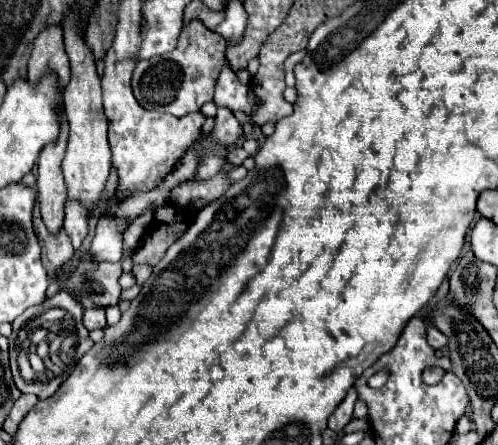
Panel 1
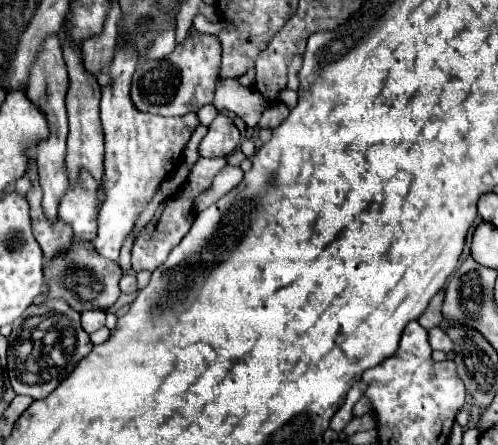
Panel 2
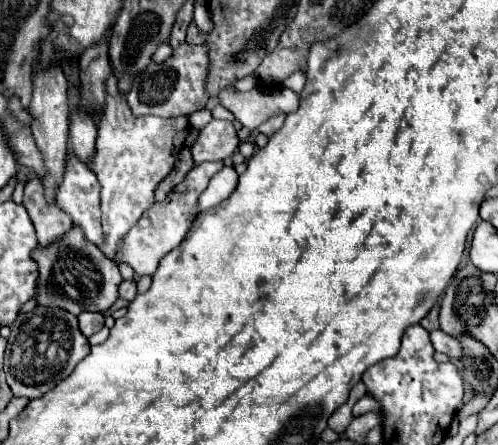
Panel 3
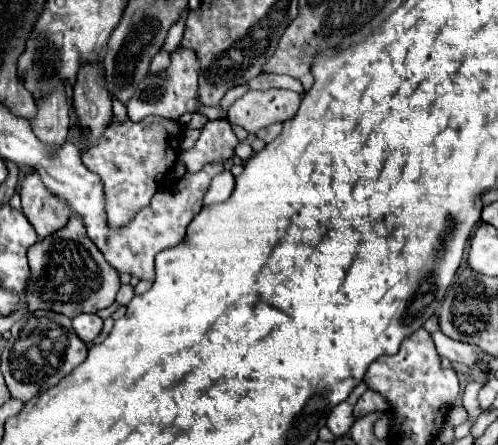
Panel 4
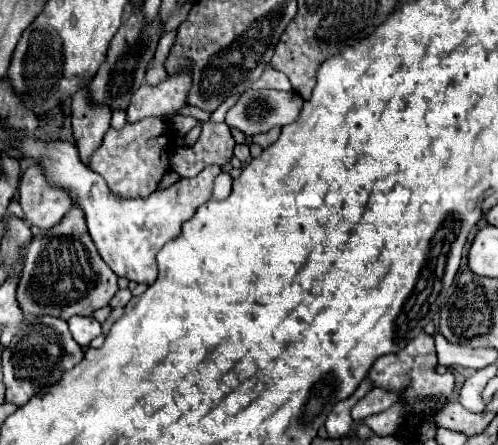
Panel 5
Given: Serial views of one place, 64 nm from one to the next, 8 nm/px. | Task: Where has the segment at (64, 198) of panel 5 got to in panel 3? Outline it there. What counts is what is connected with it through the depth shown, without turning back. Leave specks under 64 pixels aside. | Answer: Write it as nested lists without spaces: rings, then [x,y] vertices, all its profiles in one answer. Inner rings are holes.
[[[40,178],[26,182],[24,206],[28,208],[30,220],[36,228],[38,244],[42,248],[46,248],[72,230],[72,220],[68,220],[68,216],[64,212],[60,212],[60,208],[56,204],[52,204],[52,208],[48,208],[42,188],[44,186],[42,186]]]

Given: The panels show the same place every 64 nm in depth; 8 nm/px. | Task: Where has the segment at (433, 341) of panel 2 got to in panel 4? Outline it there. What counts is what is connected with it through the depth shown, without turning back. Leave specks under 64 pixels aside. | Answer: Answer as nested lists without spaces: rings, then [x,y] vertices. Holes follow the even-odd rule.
[[[434,332],[432,334],[432,340],[436,344],[436,350],[440,356],[446,356],[450,362],[458,362],[458,364],[464,364],[464,366],[470,366],[474,362],[478,362],[480,358],[474,354],[472,346],[470,344],[464,344],[464,342],[456,342],[452,338],[448,338],[446,334],[442,332]]]

